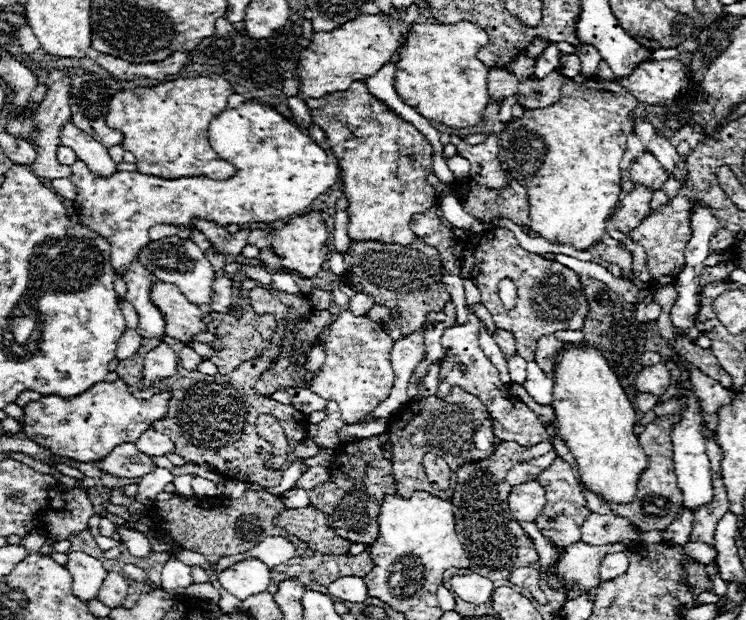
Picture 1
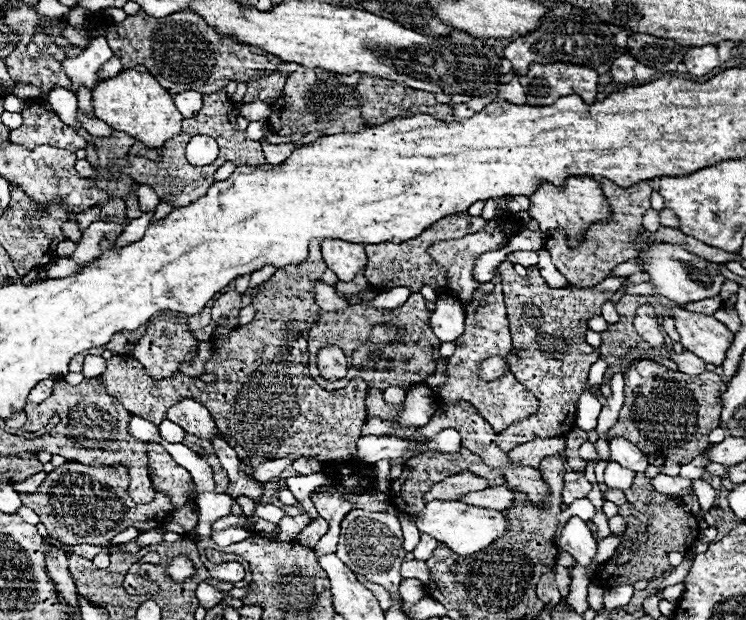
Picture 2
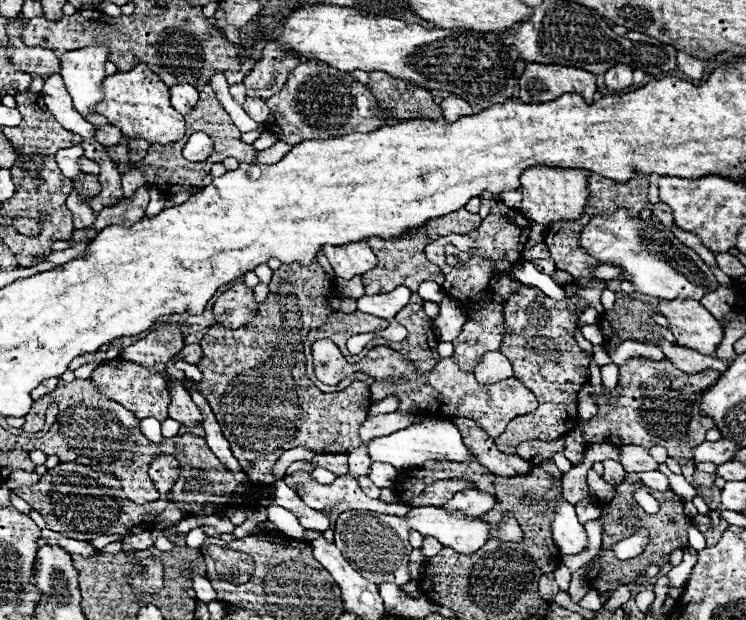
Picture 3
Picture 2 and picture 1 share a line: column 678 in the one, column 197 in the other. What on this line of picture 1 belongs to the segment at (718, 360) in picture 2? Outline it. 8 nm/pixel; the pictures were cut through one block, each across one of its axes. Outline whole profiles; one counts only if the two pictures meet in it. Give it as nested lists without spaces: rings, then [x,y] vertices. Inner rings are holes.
[[[158,282],[152,288],[152,302],[162,310],[166,318],[166,334],[170,338],[190,344],[194,342],[194,334],[208,330],[202,322],[204,314],[196,304],[190,304],[174,284]]]

